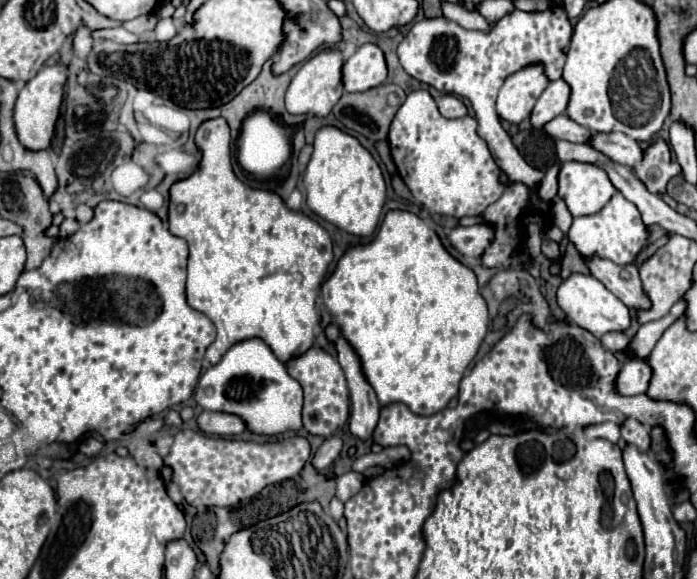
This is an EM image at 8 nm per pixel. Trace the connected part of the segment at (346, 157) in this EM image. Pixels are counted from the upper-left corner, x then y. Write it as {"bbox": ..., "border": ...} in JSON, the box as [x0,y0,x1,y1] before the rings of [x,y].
{"bbox":[303,126,385,236],"border":[[[335,126],[319,128],[303,184],[307,190],[307,206],[317,216],[349,234],[371,236],[375,232],[385,204],[385,180],[371,152],[355,136]]]}

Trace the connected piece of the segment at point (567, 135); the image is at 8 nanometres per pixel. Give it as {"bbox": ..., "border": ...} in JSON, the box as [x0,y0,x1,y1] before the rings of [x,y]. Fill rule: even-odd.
{"bbox":[543,114,591,142],"border":[[[559,114],[553,120],[549,120],[543,126],[543,132],[549,134],[551,138],[567,140],[567,142],[587,142],[589,136],[591,136],[589,128],[583,128],[583,126],[575,124],[567,114]]]}

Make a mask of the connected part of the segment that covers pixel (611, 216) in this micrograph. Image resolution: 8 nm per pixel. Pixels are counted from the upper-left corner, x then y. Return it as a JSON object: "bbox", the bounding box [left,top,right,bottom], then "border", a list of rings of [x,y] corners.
{"bbox":[569,192,647,264],"border":[[[615,192],[613,198],[597,214],[575,218],[569,230],[569,240],[575,244],[581,256],[597,254],[601,258],[613,260],[615,264],[633,264],[637,252],[645,244],[645,238],[647,238],[647,230],[637,206],[629,202],[621,192]]]}

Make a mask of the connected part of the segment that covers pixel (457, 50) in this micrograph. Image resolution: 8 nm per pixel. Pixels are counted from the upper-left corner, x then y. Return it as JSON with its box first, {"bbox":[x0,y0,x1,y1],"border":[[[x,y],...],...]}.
{"bbox":[397,8,573,190],"border":[[[551,8],[535,14],[515,10],[511,16],[505,16],[497,24],[493,24],[489,34],[463,30],[461,26],[443,16],[431,20],[425,18],[413,24],[409,34],[399,44],[397,56],[403,70],[415,80],[429,84],[443,94],[469,98],[479,122],[479,136],[487,142],[493,160],[507,176],[507,184],[521,182],[529,190],[537,190],[545,174],[529,166],[513,146],[511,136],[499,124],[499,116],[495,112],[495,98],[505,78],[527,64],[539,62],[545,66],[549,80],[559,80],[565,64],[565,54],[561,52],[561,48],[569,44],[571,32],[573,28],[569,24],[565,8]]]}

